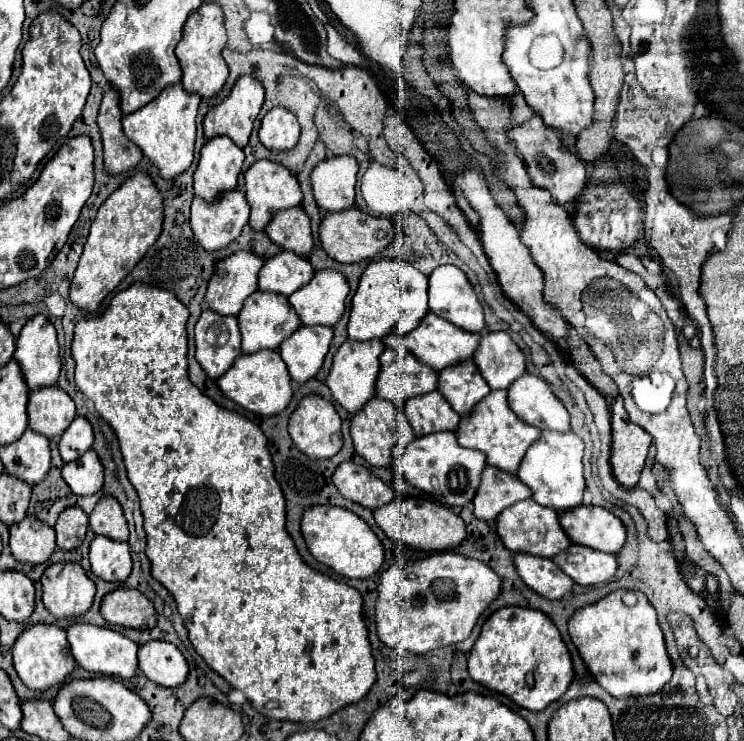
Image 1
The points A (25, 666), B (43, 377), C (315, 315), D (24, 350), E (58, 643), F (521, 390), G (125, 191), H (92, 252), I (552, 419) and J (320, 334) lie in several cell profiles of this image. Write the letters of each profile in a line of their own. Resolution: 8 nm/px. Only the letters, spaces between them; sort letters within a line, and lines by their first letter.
A E
B D
C
F I
G H
J

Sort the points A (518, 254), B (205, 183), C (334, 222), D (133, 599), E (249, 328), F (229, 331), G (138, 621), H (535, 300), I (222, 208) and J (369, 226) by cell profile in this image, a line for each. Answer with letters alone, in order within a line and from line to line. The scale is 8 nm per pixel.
A H
B
C J
D G
E
F
I

